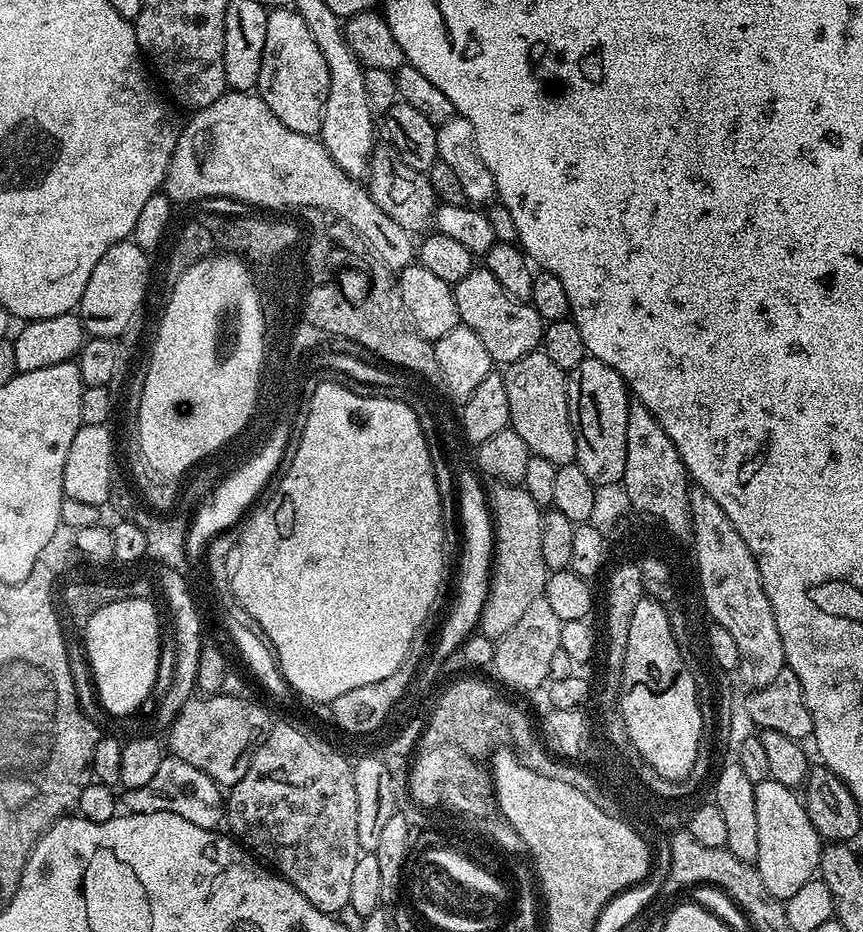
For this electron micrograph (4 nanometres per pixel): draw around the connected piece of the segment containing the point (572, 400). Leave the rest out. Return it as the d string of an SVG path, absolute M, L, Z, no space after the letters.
M585 356L568 377L568 413L576 431L576 465L597 486L619 485L626 470L626 422L630 393L624 379L597 356Z

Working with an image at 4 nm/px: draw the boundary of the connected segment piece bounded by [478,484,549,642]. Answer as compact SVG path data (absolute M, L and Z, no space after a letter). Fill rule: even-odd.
M506 484L506 500L512 508L514 528L514 556L492 556L492 575L488 577L488 593L482 606L478 625L479 635L493 642L506 634L522 619L523 612L544 595L548 581L548 567L542 562L542 518L544 512L536 505L534 498L526 494L523 486Z

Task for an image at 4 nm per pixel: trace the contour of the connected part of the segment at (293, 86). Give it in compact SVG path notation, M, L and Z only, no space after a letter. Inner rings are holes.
M292 6L271 9L266 18L266 46L262 46L262 70L258 70L258 82L255 86L262 102L266 102L275 117L282 120L283 126L288 126L298 134L315 137L322 126L322 114L329 90L330 70L326 70L326 58L322 58L318 42L314 42L306 22L302 22L302 14L298 14Z

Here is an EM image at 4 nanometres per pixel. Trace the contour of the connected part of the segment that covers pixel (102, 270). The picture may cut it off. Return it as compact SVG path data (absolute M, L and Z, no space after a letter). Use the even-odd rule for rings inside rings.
M131 239L119 240L94 266L86 290L78 305L78 315L89 337L97 336L107 340L116 340L123 334L134 312L142 308L144 295L148 292L150 280L144 276L144 257L136 252L136 244Z

